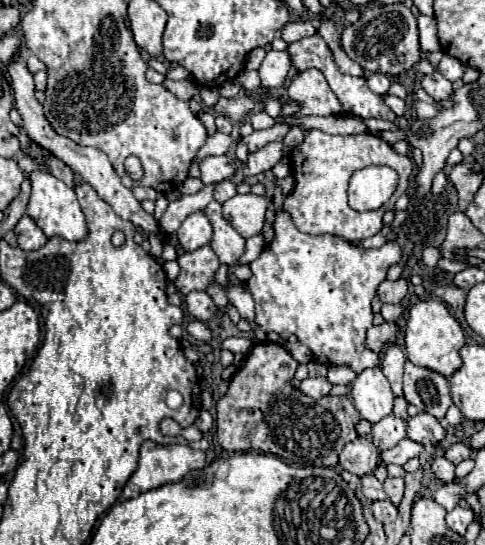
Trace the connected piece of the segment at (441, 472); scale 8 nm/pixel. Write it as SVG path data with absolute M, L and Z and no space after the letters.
M440 455L440 457L434 459L434 463L432 463L432 473L434 473L436 479L442 481L442 483L452 483L452 481L454 481L454 465L452 465L444 455Z

